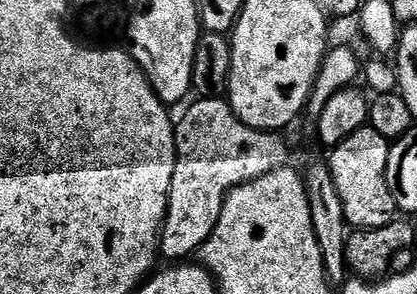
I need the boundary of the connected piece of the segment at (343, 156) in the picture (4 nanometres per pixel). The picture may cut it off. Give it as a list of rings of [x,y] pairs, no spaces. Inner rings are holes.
[[[365,127],[354,135],[350,135],[341,145],[337,145],[331,150],[330,168],[334,187],[338,187],[338,199],[342,199],[342,211],[353,230],[386,227],[386,223],[390,223],[397,216],[396,201],[392,198],[392,192],[388,186],[389,148],[390,142],[385,137],[378,135],[378,131]]]

